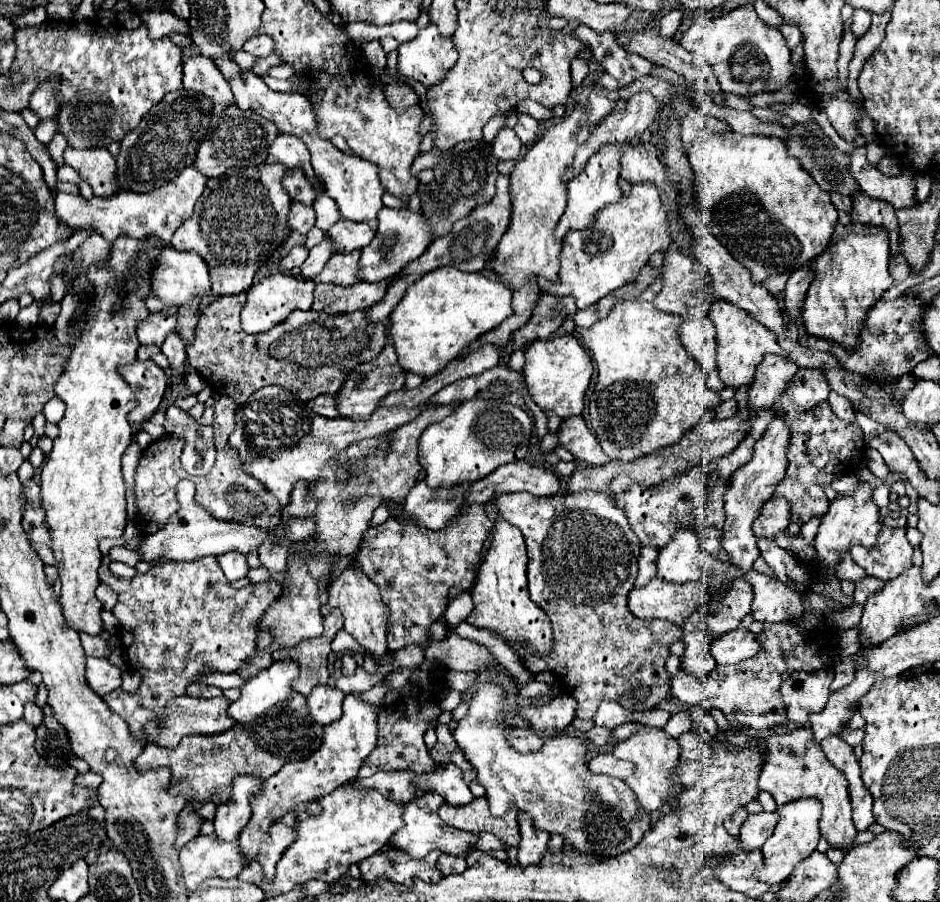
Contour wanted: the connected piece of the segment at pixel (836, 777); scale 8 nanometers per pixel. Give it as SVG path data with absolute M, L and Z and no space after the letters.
M798 727L788 733L772 733L760 737L764 743L764 767L758 777L758 789L768 791L778 805L790 803L800 797L816 797L822 801L820 831L832 847L852 847L856 827L852 823L852 807L848 799L848 781L842 771L836 771L822 753L820 743L812 743L812 729Z

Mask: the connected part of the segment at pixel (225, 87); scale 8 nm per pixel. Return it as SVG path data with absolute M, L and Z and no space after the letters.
M190 55L184 59L184 87L194 89L214 103L234 103L228 81L212 59L204 55Z

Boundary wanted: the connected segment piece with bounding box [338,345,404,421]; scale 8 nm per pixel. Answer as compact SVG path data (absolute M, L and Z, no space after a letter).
M386 345L384 351L380 351L380 355L376 355L376 359L360 363L344 381L344 385L338 391L338 411L342 417L360 421L360 419L368 419L372 415L372 411L380 405L380 401L392 393L404 387L404 369L398 365L398 357L392 345Z

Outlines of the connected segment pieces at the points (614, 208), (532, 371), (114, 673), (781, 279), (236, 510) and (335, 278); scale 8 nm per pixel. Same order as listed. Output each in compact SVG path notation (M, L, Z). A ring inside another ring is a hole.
M636 183L632 185L630 195L598 211L596 221L590 227L584 231L568 231L560 255L558 283L544 281L540 289L558 297L572 295L578 309L586 309L622 285L636 281L650 255L670 247L672 239L668 239L666 231L668 219L658 189L652 183Z
M556 335L552 339L536 339L524 349L524 377L534 403L544 413L556 413L560 419L580 415L584 409L584 395L592 377L590 355L580 347L572 335Z
M86 657L86 681L90 689L98 695L114 691L122 683L122 671L114 667L108 659Z
M778 275L778 277L772 277L772 279L764 281L764 287L766 287L770 293L782 293L786 281L788 281L788 275Z
M220 397L214 403L214 439L216 439L216 463L210 469L208 475L196 477L196 503L204 507L212 517L220 521L236 521L236 523L246 523L246 525L256 525L266 531L274 529L276 523L280 523L280 505L272 495L262 487L260 481L254 477L246 475L242 471L240 459L236 451L228 445L228 437L234 431L234 413L236 413L236 403L228 397Z
M362 251L352 253L336 253L328 261L328 265L314 277L314 283L336 283L342 287L360 283L358 279L358 261Z

